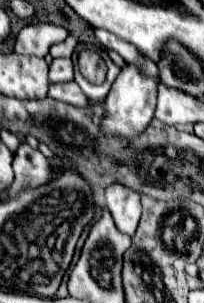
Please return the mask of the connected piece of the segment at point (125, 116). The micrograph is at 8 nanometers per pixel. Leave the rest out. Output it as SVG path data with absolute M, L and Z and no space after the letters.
M126 64L122 72L118 74L116 82L112 84L106 100L102 102L106 114L100 118L100 132L104 136L120 136L120 138L136 138L140 136L150 120L154 118L156 108L156 82L142 76L138 68L132 64Z

